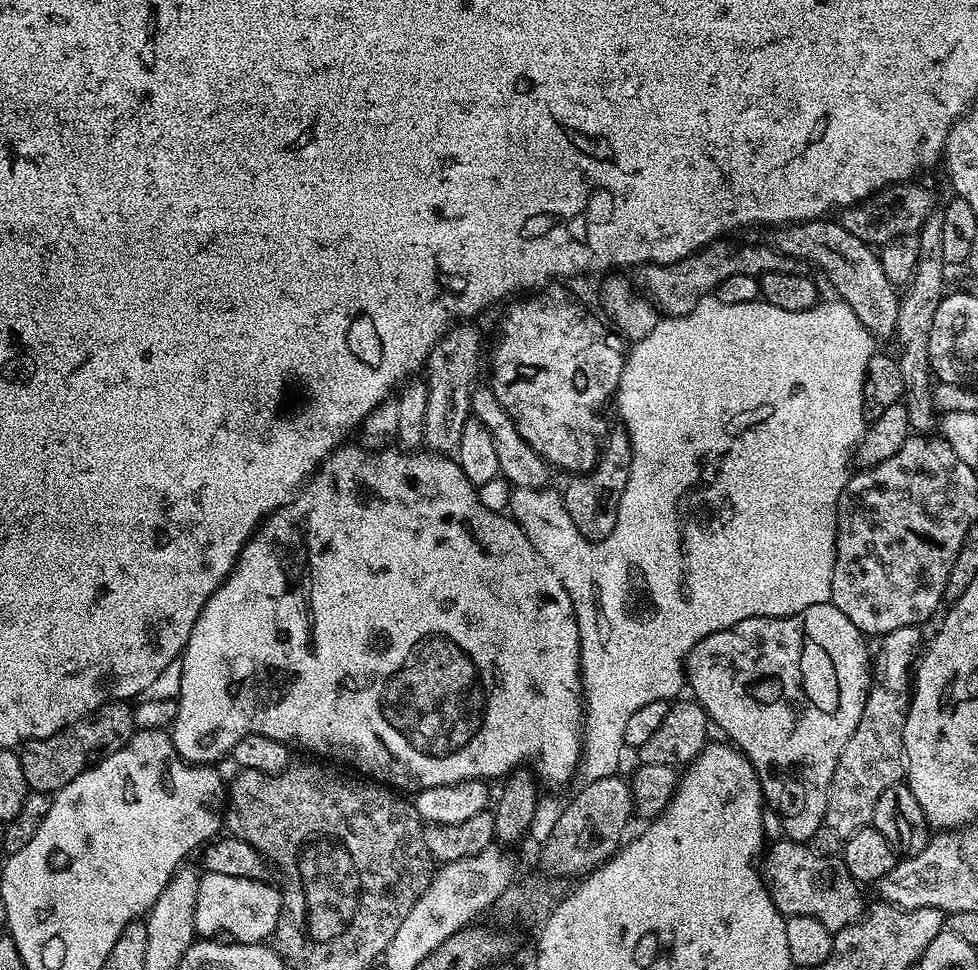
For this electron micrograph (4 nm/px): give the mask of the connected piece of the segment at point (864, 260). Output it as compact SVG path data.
M821 218L805 220L803 224L785 224L777 227L771 243L783 256L791 256L797 262L805 260L808 264L817 264L824 271L826 279L832 283L837 297L851 306L854 314L863 324L868 325L873 337L891 337L896 331L900 298L897 289L886 276L882 268L877 249L862 238L854 238L835 219Z

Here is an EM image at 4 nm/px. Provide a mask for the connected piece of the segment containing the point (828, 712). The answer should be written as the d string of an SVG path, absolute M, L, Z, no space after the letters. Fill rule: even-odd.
M832 603L815 604L806 610L802 610L793 616L755 616L746 618L718 634L710 634L702 638L692 647L686 661L686 684L690 689L691 695L697 704L704 707L704 713L708 715L709 721L716 724L725 732L727 739L735 747L743 752L744 757L752 763L752 768L756 776L760 779L760 791L764 794L767 807L776 811L776 816L780 819L780 828L785 837L789 840L798 840L801 842L811 841L811 836L816 831L821 831L826 814L826 794L830 790L830 778L834 778L834 766L838 766L838 758L850 742L850 734L858 726L862 718L862 710L866 706L868 697L868 686L870 683L870 644L863 632L842 614Z

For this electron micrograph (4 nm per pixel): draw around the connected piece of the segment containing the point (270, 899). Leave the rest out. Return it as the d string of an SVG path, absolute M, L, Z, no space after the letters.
M204 872L200 878L194 922L201 937L216 938L225 932L225 937L241 944L258 944L267 941L278 926L281 893L276 892L264 880L236 878L230 874Z

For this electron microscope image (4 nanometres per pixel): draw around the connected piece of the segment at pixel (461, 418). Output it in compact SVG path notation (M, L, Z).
M471 323L453 325L436 341L425 361L424 383L427 388L426 412L423 422L423 443L438 454L455 451L461 440L462 426L470 418L470 395L475 385L480 358L479 332Z

